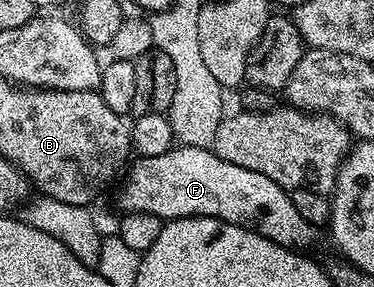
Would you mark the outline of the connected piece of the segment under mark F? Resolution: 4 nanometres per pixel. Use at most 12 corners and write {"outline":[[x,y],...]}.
{"outline":[[202,145],[135,158],[127,214],[321,243],[276,181]]}

